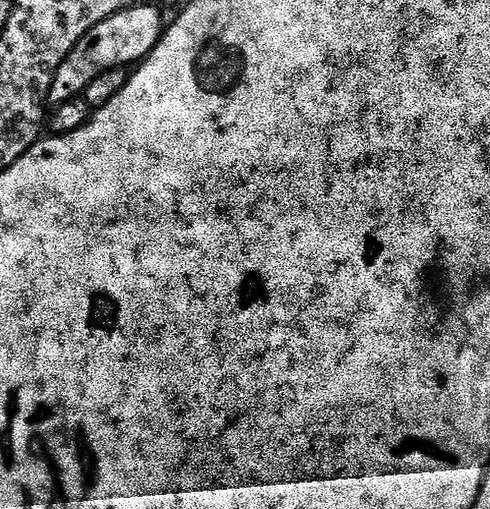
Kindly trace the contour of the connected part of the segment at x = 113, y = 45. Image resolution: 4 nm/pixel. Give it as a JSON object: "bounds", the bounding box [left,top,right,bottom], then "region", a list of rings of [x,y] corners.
{"bounds":[49,2,166,105],"region":[[[138,2],[133,8],[124,8],[118,14],[106,18],[106,22],[98,22],[94,30],[90,30],[74,46],[74,50],[58,66],[54,82],[50,86],[49,101],[53,105],[65,104],[68,100],[75,100],[83,93],[86,85],[98,74],[102,74],[111,68],[128,68],[139,65],[141,60],[145,60],[154,50],[166,27],[165,21],[160,21],[160,12],[156,8],[144,2]]]}

